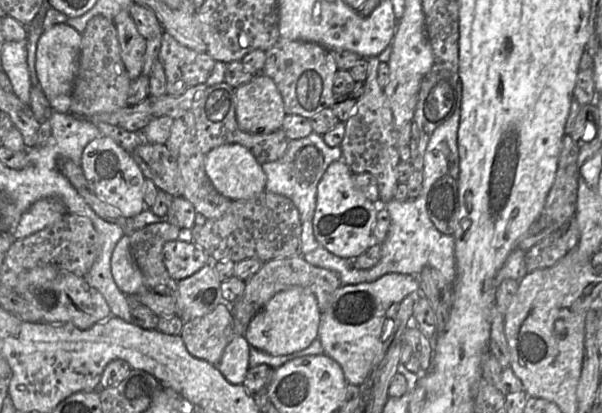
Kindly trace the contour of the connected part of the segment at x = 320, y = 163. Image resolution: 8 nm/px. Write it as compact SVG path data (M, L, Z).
M312 132L305 138L289 140L287 150L280 159L261 164L267 178L265 190L289 198L299 211L302 226L302 256L321 246L313 232L317 187L328 166L341 159L342 150L340 146L330 147L324 142L322 135Z

